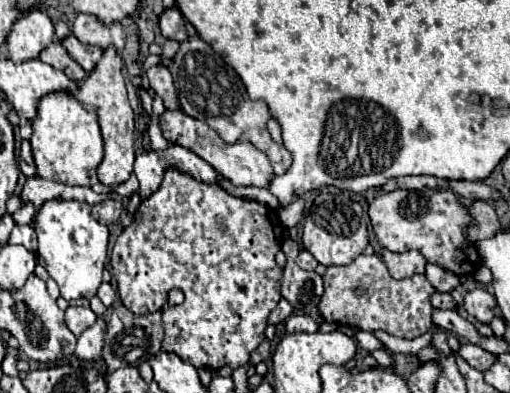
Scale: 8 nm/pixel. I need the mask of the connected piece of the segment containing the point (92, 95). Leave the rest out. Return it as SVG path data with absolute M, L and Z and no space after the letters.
M112 45L106 47L102 53L102 59L96 63L92 73L88 73L88 77L82 81L76 93L78 101L88 111L98 113L98 121L104 137L104 159L98 167L98 179L100 183L106 183L106 185L124 183L130 177L132 165L134 165L134 111L128 101L122 67L124 67L124 59L118 53L118 49Z

